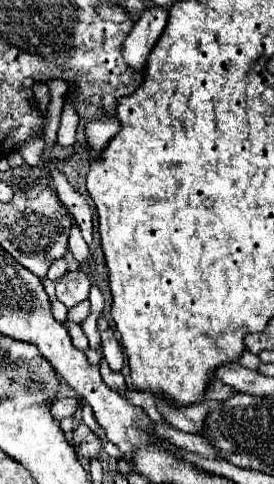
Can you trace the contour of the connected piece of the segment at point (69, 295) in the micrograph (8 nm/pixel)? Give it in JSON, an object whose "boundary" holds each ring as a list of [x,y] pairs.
{"boundary":[[[75,270],[75,272],[67,272],[59,282],[57,282],[57,300],[63,302],[67,308],[77,306],[77,302],[87,300],[89,296],[89,288],[91,288],[91,280],[85,272]]]}

